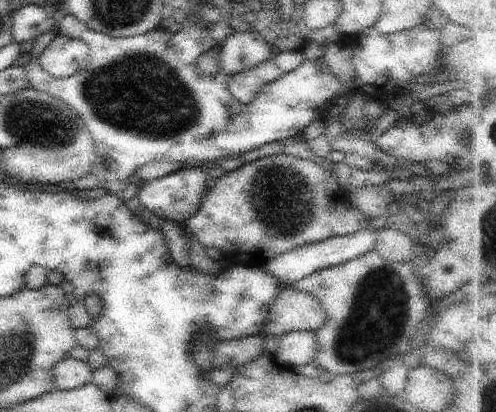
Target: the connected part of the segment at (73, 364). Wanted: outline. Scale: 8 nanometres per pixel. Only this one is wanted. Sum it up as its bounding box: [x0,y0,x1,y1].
[53,357,94,390]

